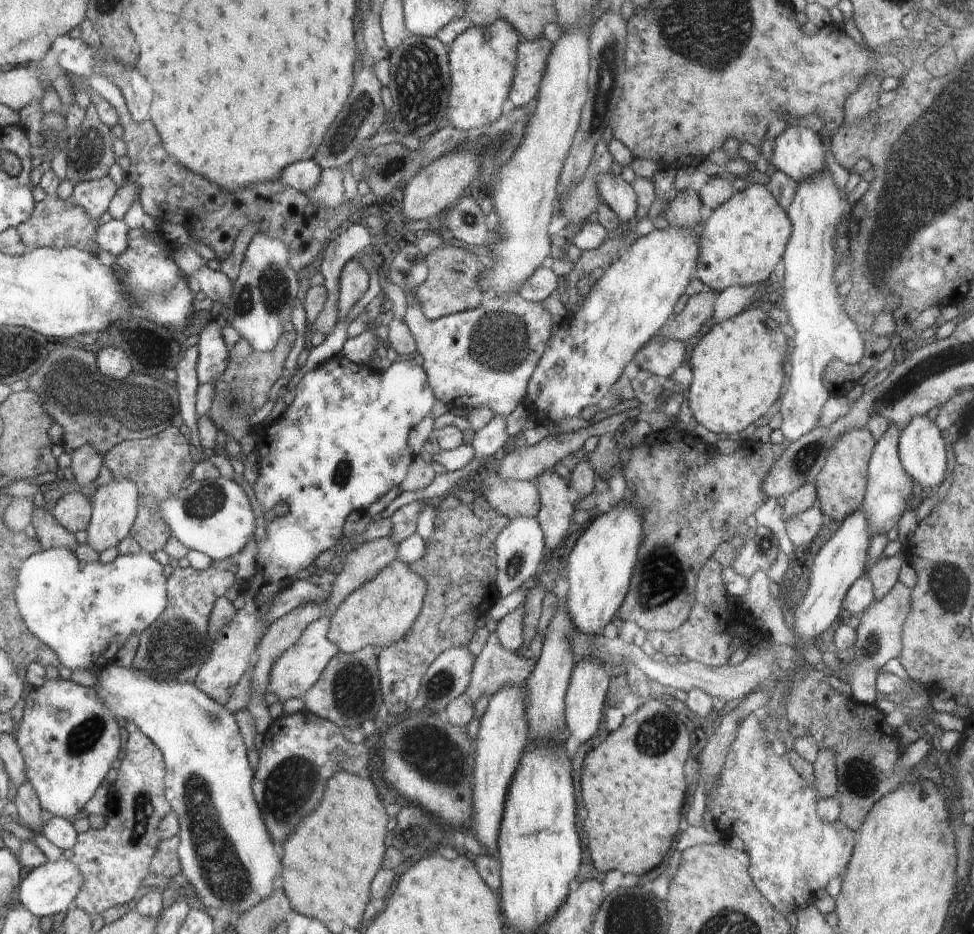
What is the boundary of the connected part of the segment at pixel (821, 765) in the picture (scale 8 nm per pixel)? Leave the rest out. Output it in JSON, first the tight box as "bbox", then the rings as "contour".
{"bbox":[813,748,837,798],"contour":[[[820,748],[813,762],[813,785],[816,787],[818,798],[834,797],[837,794],[837,762],[834,750]]]}

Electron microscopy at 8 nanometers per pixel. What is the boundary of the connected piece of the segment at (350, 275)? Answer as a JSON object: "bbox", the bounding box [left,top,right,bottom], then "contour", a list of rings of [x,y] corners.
{"bbox":[337,259,368,322],"contour":[[[350,259],[342,269],[337,304],[338,322],[346,318],[352,306],[368,290],[368,273],[361,260],[358,259]]]}

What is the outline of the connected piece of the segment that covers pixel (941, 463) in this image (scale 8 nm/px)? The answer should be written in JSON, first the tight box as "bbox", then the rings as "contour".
{"bbox":[899,415,946,490],"contour":[[[927,415],[912,418],[906,428],[901,430],[899,436],[901,463],[909,477],[918,482],[923,490],[934,488],[942,482],[946,474],[946,452],[941,430]]]}

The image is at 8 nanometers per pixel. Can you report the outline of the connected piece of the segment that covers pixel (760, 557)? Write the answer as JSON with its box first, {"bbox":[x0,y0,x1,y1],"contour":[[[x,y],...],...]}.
{"bbox":[732,525,778,577],"contour":[[[760,525],[754,537],[738,550],[732,567],[738,574],[751,577],[756,571],[768,570],[774,564],[778,551],[777,536]]]}

